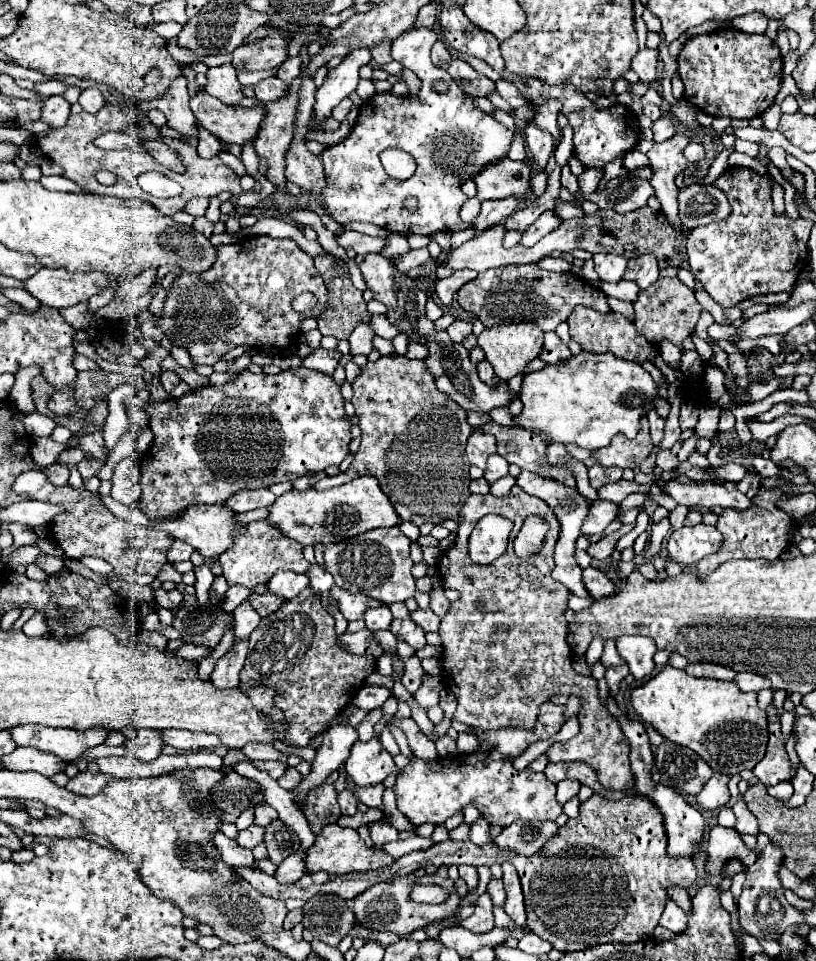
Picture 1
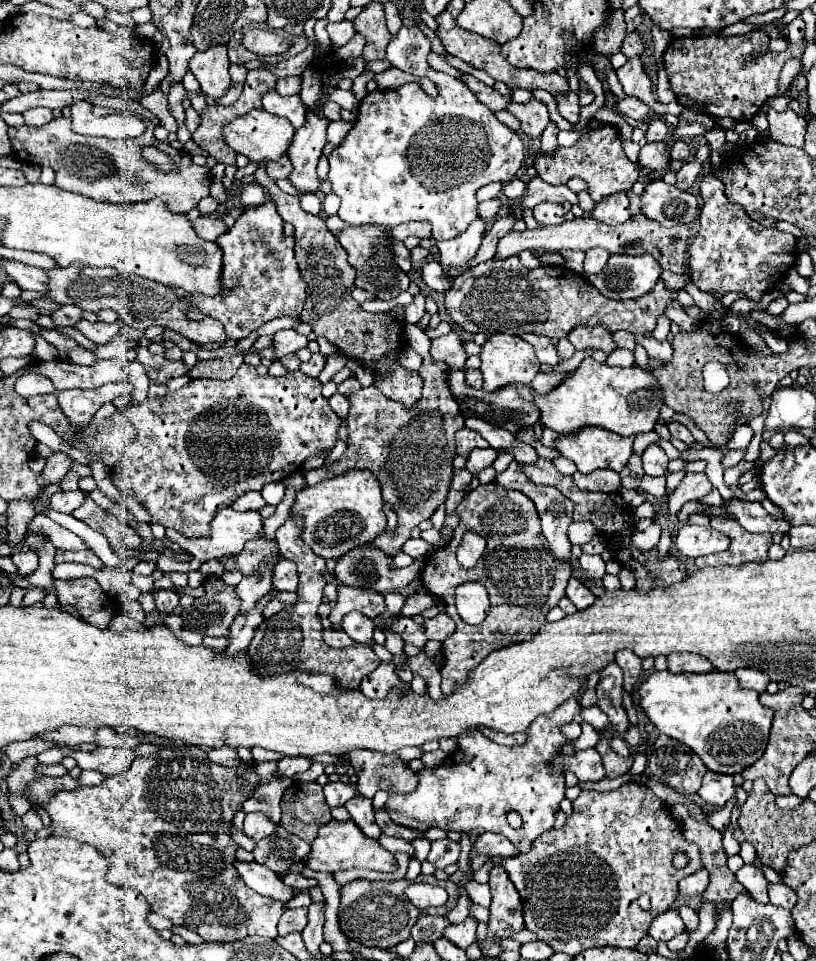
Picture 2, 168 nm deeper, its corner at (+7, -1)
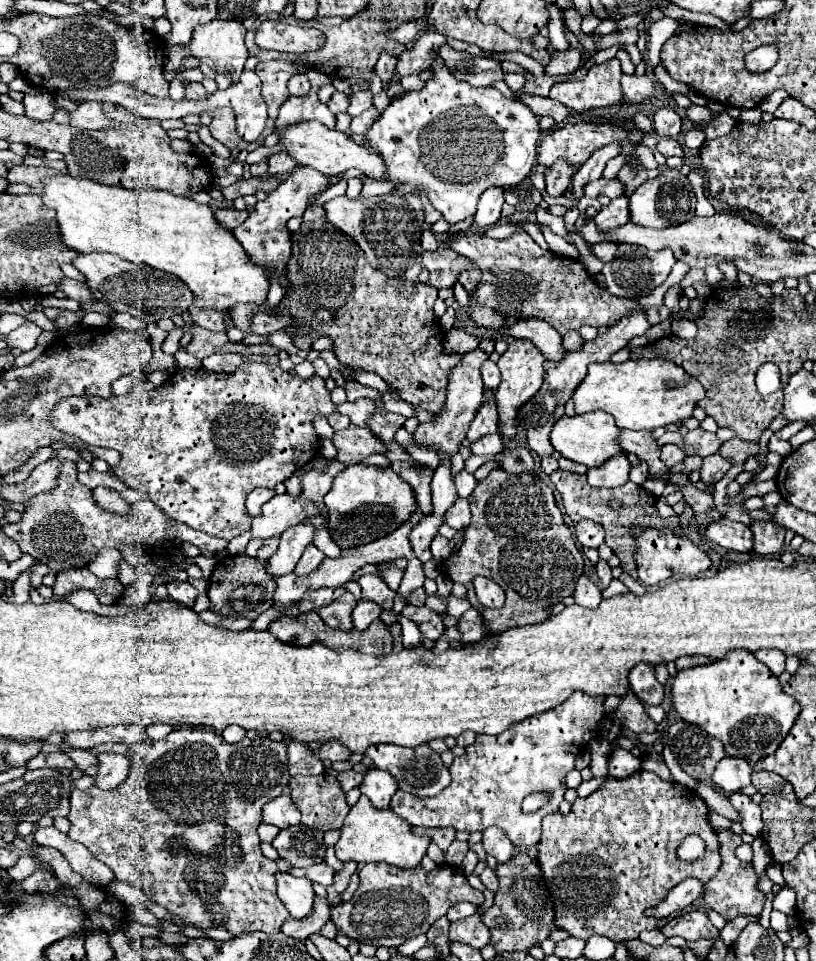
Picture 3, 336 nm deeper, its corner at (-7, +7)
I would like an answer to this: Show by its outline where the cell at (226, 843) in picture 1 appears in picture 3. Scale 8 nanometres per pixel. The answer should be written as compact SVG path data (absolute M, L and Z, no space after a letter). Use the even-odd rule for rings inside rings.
M276 872L276 884L278 898L284 902L292 918L304 918L312 912L316 894L308 878L294 878L290 872Z

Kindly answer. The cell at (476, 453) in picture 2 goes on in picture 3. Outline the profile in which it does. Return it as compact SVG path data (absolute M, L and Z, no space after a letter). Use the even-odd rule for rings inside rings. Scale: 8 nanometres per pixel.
M492 434L492 436L484 436L484 438L480 438L478 442L474 442L472 446L470 446L470 450L472 450L472 454L476 454L476 456L496 456L496 454L500 454L502 450L504 450L504 440L502 440L502 436L500 434Z

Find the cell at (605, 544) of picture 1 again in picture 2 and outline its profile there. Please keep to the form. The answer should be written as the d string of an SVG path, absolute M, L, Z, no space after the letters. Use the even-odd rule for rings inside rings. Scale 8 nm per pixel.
M582 554L580 556L580 566L582 570L594 578L594 580L600 580L604 576L604 562L600 556L590 556L590 554Z

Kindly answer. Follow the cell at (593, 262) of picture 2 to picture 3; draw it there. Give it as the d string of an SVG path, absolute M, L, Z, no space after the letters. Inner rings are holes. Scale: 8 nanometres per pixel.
M598 242L598 244L592 244L592 252L594 252L594 256L598 260L610 262L612 256L614 256L614 252L616 252L616 246L618 244L614 244L614 242Z

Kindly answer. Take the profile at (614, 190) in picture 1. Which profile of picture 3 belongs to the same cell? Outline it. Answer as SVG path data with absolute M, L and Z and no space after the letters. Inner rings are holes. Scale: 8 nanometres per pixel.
M628 196L614 198L608 206L602 206L602 210L594 216L598 230L612 230L616 226L630 222L630 208L628 208Z

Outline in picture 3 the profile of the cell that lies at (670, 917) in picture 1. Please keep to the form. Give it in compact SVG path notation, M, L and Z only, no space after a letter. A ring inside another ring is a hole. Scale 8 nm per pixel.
M700 910L686 912L682 916L672 918L666 926L662 926L664 936L682 936L684 940L696 942L696 940L712 940L716 942L720 938L720 932L710 924L708 916Z

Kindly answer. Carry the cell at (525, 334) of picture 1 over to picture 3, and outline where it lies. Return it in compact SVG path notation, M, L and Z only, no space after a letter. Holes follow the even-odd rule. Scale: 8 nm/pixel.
M524 338L512 340L508 344L506 352L500 356L498 368L502 372L502 382L494 390L494 396L496 396L496 406L498 406L500 426L502 426L502 436L504 438L514 438L516 436L516 428L514 428L516 412L518 412L520 404L530 400L540 390L540 386L544 382L544 362L546 362L544 354L538 352L538 348L530 340L524 340Z

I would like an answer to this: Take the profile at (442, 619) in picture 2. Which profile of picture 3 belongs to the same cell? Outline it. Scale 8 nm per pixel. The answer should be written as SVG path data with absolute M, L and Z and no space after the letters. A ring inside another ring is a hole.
M470 608L468 612L462 614L460 622L458 622L458 630L460 630L460 638L470 644L470 642L478 642L484 638L484 626L480 620L480 614L476 608Z

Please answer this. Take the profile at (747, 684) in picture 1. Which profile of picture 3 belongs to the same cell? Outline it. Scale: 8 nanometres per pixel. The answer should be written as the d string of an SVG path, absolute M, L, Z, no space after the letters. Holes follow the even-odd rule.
M762 648L762 650L756 652L754 656L756 656L762 664L766 664L774 676L780 676L780 674L784 672L784 660L786 660L786 656L784 656L780 650Z

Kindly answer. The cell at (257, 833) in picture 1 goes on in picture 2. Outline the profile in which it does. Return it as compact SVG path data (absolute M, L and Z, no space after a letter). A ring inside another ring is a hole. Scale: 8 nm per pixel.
M260 812L246 814L246 818L244 818L244 834L250 836L254 842L270 836L276 828L278 828L278 824L274 824L272 820L266 820L266 816L262 816Z

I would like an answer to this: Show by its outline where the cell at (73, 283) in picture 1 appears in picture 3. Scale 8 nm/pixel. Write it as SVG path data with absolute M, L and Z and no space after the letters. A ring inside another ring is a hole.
M80 254L74 260L74 266L86 276L86 284L98 302L104 302L118 312L128 312L146 324L182 314L194 302L192 290L178 276L148 268L144 264L128 264L112 254Z

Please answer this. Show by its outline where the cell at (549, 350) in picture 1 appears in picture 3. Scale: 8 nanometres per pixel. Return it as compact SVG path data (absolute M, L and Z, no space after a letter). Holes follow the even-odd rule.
M520 320L510 328L500 328L500 334L508 334L512 338L528 338L536 344L536 348L544 354L546 360L564 360L566 350L562 346L562 334L552 328L544 320Z

